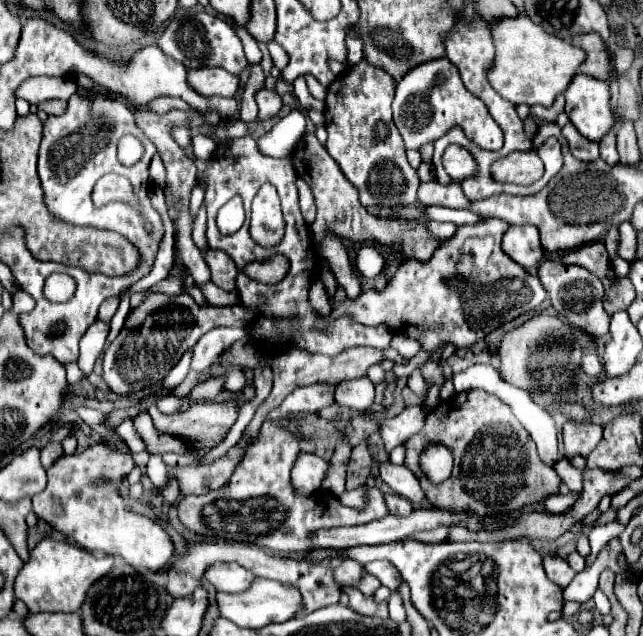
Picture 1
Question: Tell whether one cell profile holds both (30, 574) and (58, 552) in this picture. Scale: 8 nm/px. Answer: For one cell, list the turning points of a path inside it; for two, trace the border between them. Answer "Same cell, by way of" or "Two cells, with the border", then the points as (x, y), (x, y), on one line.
Same cell, by way of (51, 557)

